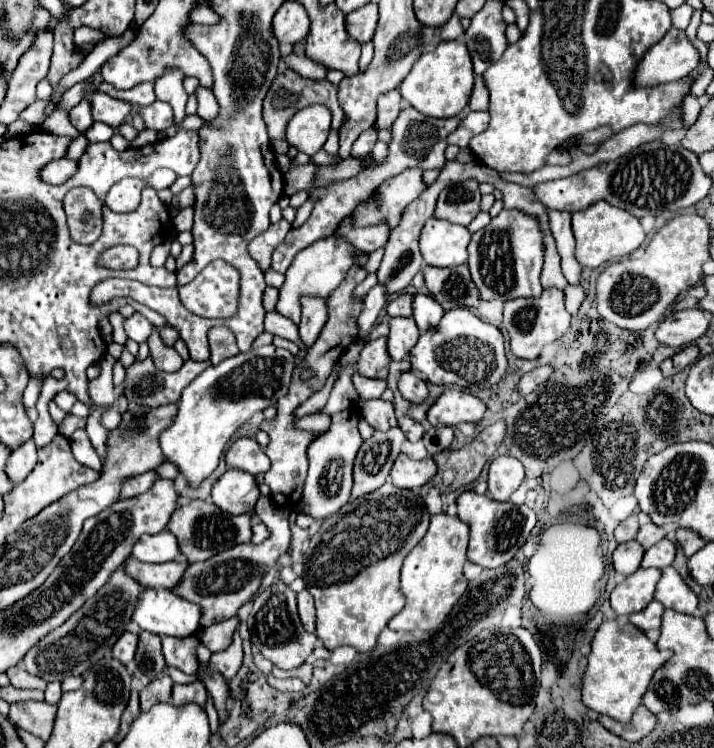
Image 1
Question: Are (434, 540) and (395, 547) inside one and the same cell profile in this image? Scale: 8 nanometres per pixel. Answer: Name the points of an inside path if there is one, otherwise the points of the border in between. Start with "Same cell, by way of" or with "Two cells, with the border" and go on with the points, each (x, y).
Two cells, with the border (388, 625), (388, 622), (404, 609), (405, 598), (402, 592), (400, 592), (399, 587), (401, 569), (406, 556), (426, 535), (431, 515)

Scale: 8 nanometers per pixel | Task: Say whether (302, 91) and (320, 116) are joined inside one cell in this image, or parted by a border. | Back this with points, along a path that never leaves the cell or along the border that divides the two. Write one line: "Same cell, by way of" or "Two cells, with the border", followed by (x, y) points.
Two cells, with the border (285, 139), (287, 125), (292, 116), (297, 114), (302, 108), (307, 108), (311, 105), (326, 105), (330, 109), (332, 117), (331, 129)

